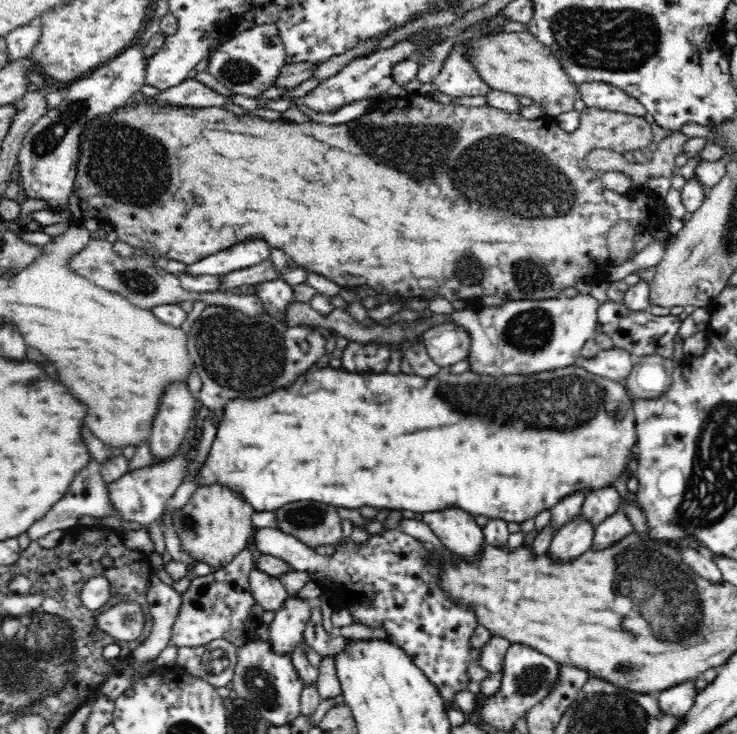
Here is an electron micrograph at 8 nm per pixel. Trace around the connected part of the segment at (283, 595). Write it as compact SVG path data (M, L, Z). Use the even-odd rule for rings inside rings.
M252 570L249 583L254 599L266 611L278 612L293 597L290 592L286 591L282 581L276 577L269 576L262 570Z

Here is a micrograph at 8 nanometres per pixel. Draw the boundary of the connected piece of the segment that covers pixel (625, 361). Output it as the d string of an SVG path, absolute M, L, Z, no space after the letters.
M622 348L601 350L594 358L579 358L576 366L584 367L588 372L620 381L627 378L637 359L633 354Z

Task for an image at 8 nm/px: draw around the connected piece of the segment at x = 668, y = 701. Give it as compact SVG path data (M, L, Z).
M689 680L657 693L656 701L658 701L662 715L682 718L694 704L697 693L694 689L694 681Z

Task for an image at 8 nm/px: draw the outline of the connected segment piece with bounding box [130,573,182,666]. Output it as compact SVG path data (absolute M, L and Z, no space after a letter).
M156 573L150 576L147 595L148 610L152 616L150 636L131 652L132 666L138 662L156 659L159 652L168 648L171 632L182 604L181 594L162 583Z

